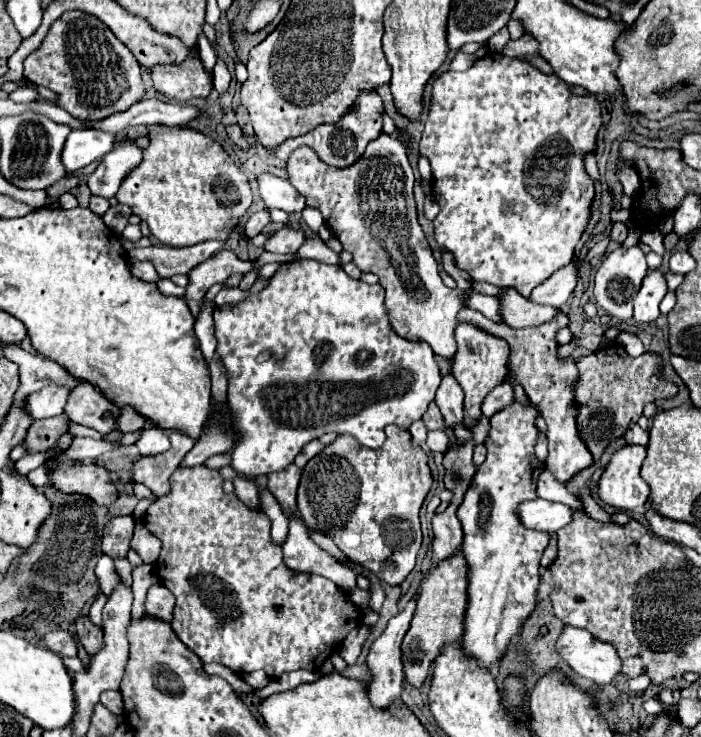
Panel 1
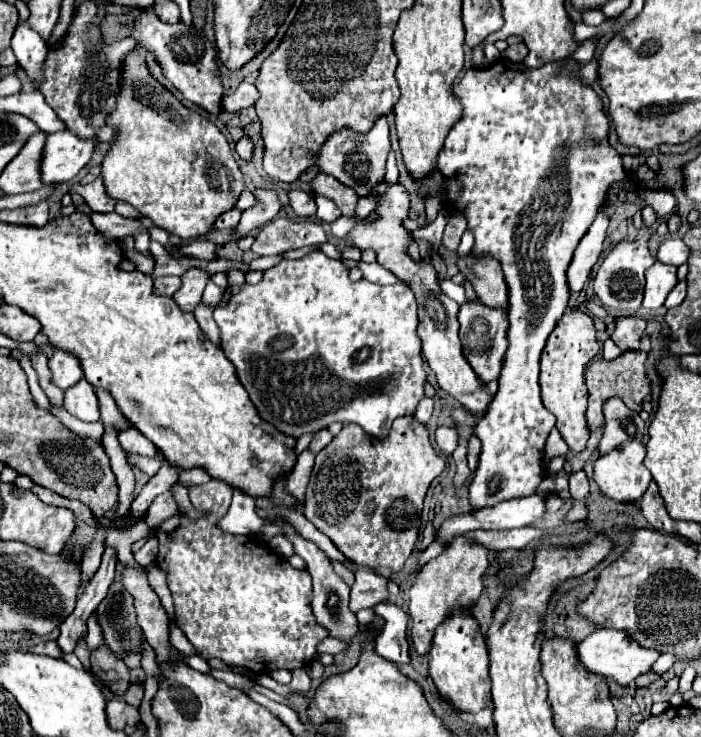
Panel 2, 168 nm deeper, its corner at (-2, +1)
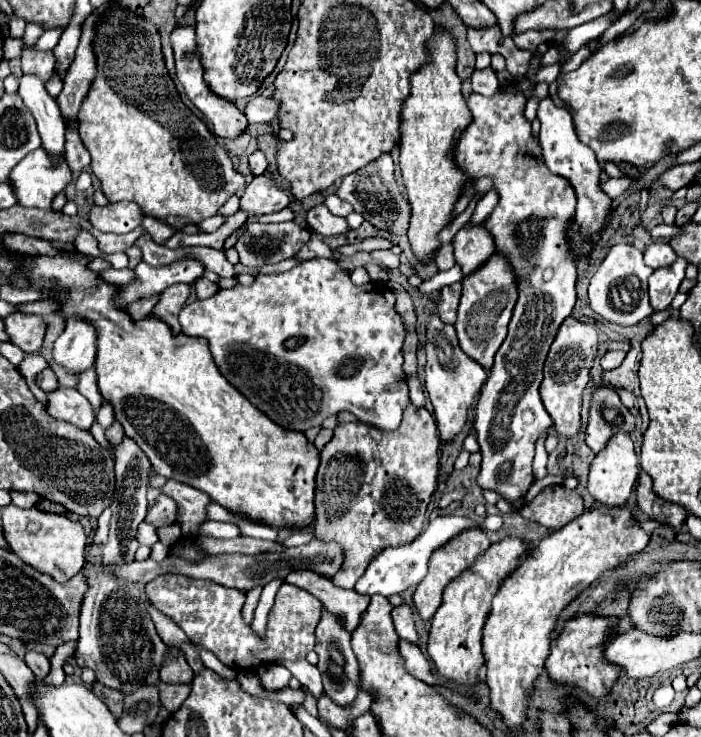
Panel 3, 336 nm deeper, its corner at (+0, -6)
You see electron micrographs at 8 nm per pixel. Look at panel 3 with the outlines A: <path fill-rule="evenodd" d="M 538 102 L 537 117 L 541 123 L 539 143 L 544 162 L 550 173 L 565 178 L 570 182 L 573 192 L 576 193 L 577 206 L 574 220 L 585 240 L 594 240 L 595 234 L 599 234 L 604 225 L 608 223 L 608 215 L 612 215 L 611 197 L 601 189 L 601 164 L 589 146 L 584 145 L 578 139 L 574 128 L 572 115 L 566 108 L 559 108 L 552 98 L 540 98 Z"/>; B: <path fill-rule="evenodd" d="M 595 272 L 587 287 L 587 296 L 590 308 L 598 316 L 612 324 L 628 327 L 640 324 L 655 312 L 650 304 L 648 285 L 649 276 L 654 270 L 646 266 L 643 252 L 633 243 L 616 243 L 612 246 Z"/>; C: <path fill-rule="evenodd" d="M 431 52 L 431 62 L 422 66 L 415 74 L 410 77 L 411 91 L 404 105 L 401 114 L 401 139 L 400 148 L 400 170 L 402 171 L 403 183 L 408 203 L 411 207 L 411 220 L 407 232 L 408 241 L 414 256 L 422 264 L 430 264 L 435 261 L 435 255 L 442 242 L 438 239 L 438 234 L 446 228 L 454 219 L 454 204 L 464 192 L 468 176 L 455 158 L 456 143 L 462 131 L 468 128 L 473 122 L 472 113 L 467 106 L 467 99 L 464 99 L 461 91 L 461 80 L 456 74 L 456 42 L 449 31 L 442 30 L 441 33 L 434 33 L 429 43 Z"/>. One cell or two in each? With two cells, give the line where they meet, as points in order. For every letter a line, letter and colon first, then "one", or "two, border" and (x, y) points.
A: one
B: one
C: one

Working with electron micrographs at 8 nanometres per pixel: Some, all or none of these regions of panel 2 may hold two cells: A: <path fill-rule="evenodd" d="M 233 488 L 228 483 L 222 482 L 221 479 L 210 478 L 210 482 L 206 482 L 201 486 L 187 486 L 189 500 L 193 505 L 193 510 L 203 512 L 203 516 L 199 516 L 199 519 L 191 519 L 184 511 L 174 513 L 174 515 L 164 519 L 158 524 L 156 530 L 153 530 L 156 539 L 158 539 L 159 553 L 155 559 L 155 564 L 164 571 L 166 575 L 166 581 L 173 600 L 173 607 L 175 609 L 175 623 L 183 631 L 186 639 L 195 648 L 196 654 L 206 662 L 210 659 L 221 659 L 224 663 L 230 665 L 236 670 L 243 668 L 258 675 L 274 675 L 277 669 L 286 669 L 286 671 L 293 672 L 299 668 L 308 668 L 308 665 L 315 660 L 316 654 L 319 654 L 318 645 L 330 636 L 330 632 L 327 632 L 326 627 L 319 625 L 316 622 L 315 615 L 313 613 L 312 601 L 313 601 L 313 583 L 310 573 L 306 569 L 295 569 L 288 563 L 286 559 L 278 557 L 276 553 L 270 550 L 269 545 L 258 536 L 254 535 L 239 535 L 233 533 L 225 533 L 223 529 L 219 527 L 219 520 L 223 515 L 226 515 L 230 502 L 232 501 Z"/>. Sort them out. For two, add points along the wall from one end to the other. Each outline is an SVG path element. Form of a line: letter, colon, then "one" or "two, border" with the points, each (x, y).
A: one

